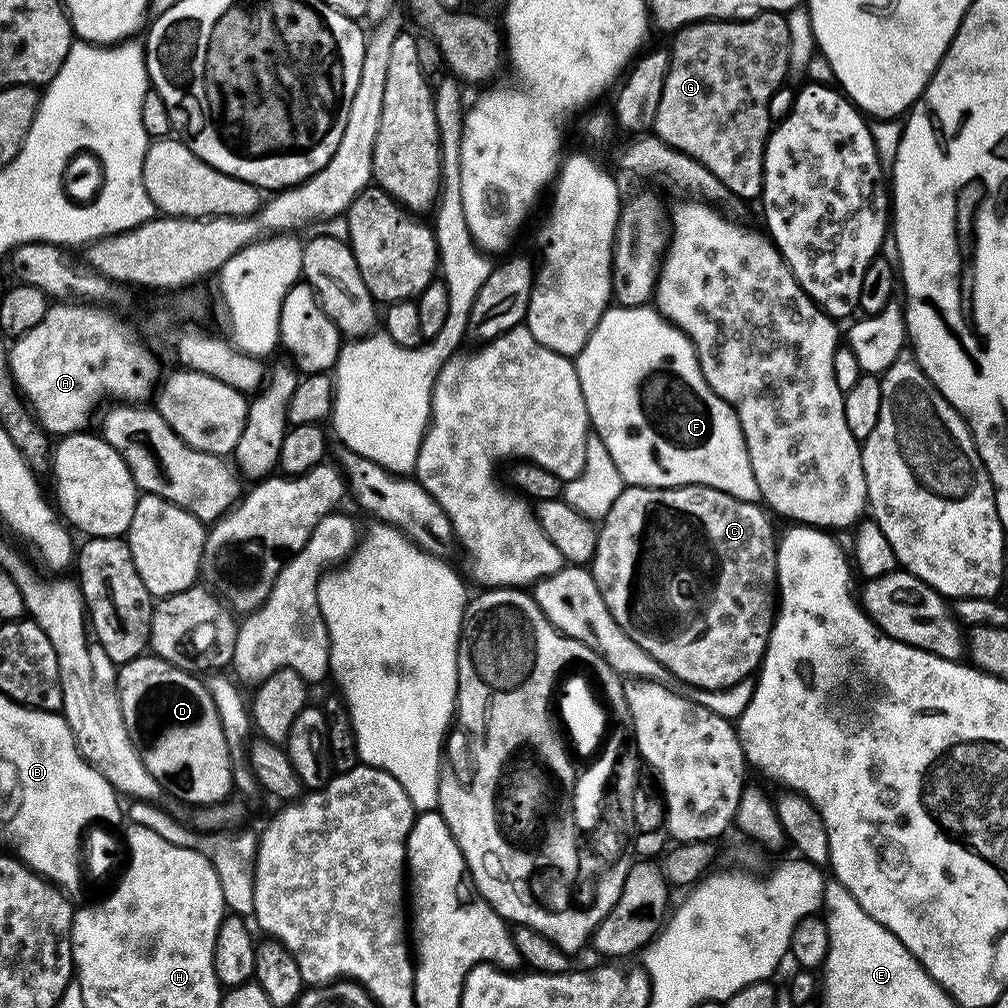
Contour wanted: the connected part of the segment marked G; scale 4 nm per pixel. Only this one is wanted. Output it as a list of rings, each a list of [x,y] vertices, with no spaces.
[[[757,11],[749,20],[745,18],[733,18],[731,20],[698,20],[694,24],[687,24],[684,28],[676,29],[671,37],[672,48],[668,58],[668,73],[666,74],[666,86],[662,86],[662,102],[658,102],[658,114],[654,125],[654,134],[662,142],[666,142],[674,150],[694,158],[718,182],[725,184],[732,191],[733,197],[744,200],[755,201],[759,197],[761,190],[764,189],[764,151],[768,134],[774,127],[774,116],[772,120],[772,95],[780,88],[780,83],[787,78],[790,73],[790,30],[788,29],[788,18],[783,12],[761,12]]]

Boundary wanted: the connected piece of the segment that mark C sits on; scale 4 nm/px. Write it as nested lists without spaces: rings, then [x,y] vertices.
[[[683,484],[677,488],[637,488],[625,486],[617,500],[603,516],[596,537],[596,549],[590,561],[590,571],[606,606],[614,614],[614,622],[646,650],[666,670],[676,675],[677,681],[688,688],[722,690],[734,686],[734,682],[747,680],[759,669],[768,645],[768,636],[772,632],[772,622],[776,619],[778,607],[778,589],[776,587],[776,545],[778,532],[772,529],[773,517],[759,503],[751,500],[739,500],[722,490],[714,490],[701,484]]]

